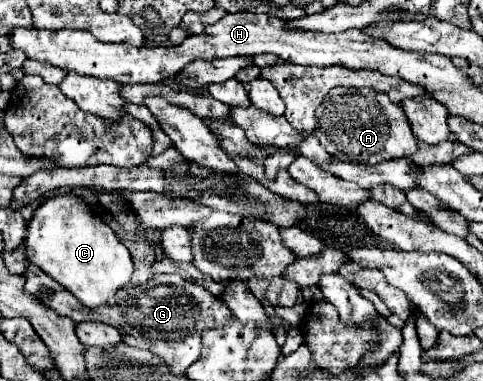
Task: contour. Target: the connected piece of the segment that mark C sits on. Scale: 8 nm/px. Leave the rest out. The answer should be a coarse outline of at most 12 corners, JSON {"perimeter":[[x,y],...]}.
{"perimeter":[[72,194],[28,218],[28,260],[86,308],[108,304],[134,264]]}

